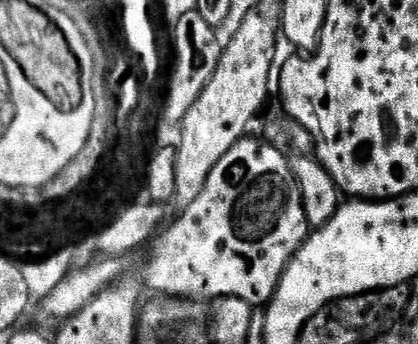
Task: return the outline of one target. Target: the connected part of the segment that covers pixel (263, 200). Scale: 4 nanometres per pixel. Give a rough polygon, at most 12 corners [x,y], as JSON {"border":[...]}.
{"border":[[249,140],[152,242],[169,299],[273,300],[311,230],[290,158]]}

